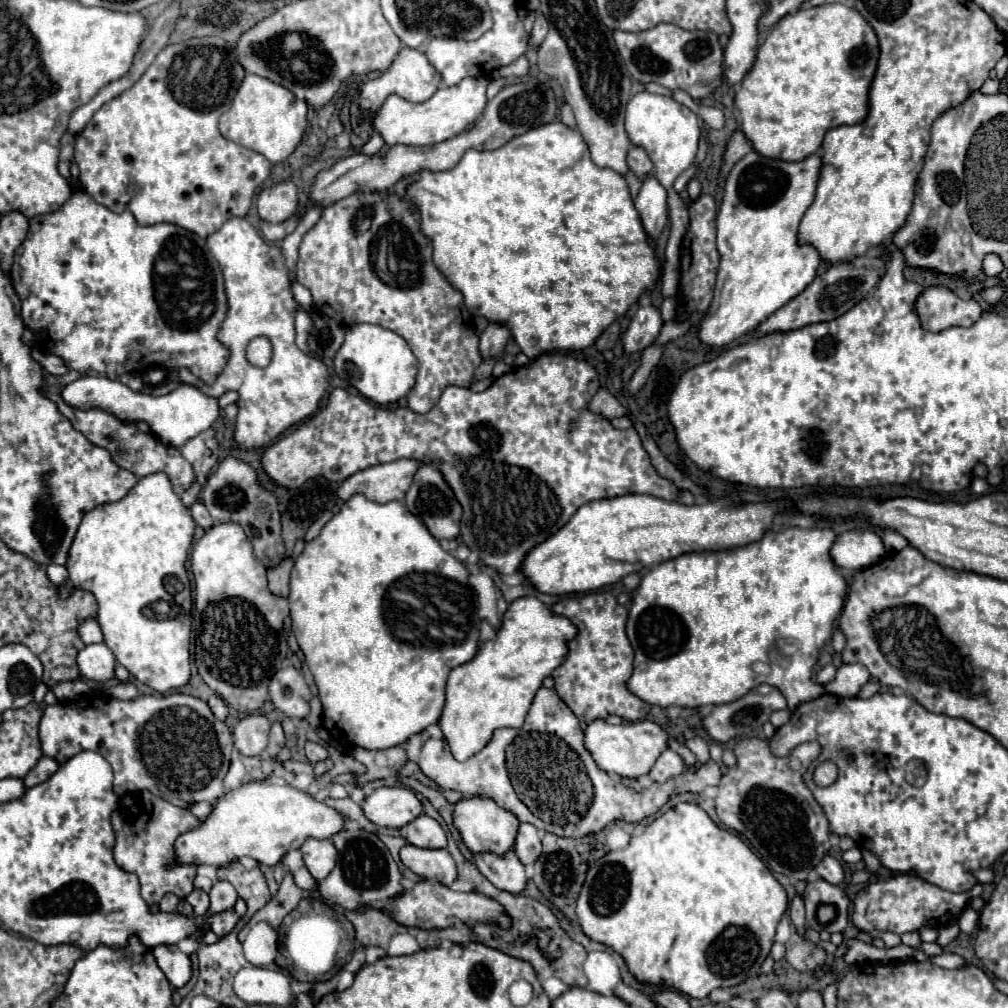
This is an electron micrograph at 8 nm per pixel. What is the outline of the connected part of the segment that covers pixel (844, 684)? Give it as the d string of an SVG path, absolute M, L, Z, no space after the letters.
M843 664L837 670L833 682L825 684L825 690L837 696L857 696L861 686L869 680L869 670L863 664Z

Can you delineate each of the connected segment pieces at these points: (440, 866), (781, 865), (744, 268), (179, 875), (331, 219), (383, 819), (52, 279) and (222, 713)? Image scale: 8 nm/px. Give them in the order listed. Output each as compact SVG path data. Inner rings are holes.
M405 844L399 852L401 862L421 878L437 880L443 886L451 886L457 878L455 860L447 850L427 850L413 844Z
M743 738L735 744L733 748L737 756L737 766L729 768L719 782L719 794L715 798L717 804L717 816L719 820L743 834L753 850L759 854L759 858L767 864L769 870L785 874L791 880L807 880L807 874L821 862L821 858L829 852L831 842L829 842L829 824L823 814L823 808L817 804L813 794L803 782L803 774L809 770L811 762L817 760L821 754L821 746L817 742L805 742L793 748L787 756L779 758L773 756L769 750L769 742L761 738ZM791 762L797 762L797 768L791 768Z
M751 150L729 172L729 186L725 182L723 200L717 214L717 252L721 256L717 270L717 286L711 306L705 312L697 332L701 344L705 344L707 350L729 346L743 334L755 330L775 310L779 310L791 298L801 294L813 282L821 258L815 248L807 244L801 246L797 242L797 228L803 214L813 202L819 168L821 168L821 158L817 154L801 162L783 162L783 160L765 158L755 150Z
M141 790L139 800L137 800L137 810L127 812L127 810L119 808L117 812L113 812L111 822L113 822L115 836L117 836L117 842L113 848L115 862L121 870L131 872L139 878L141 896L149 906L159 904L159 900L167 892L171 892L179 898L185 898L193 890L193 878L197 874L197 866L179 864L177 856L175 856L177 836L181 836L181 834L197 828L197 824L201 824L201 820L195 818L187 808L177 808L163 798L153 796L149 790Z
M357 192L327 206L321 220L305 234L299 246L297 282L309 288L319 314L329 316L343 326L379 324L405 338L419 360L417 384L407 394L413 412L429 412L447 386L471 386L473 372L483 362L471 314L463 304L463 294L435 268L431 260L431 242L419 230L419 212L405 198L389 196L387 192Z
M379 788L363 802L365 816L377 826L401 828L423 814L423 806L411 788Z
M77 190L73 192L73 196L55 212L49 212L45 216L35 216L29 220L29 232L23 240L23 244L17 248L15 252L15 262L13 262L13 288L21 300L21 308L23 308L23 322L25 326L35 334L37 342L57 354L59 358L63 358L67 368L77 370L79 374L87 374L87 372L97 372L97 374L105 374L107 378L115 380L121 374L143 374L149 368L165 368L165 370L179 370L179 368L189 368L195 376L199 376L203 382L211 384L221 370L227 364L229 358L229 350L217 342L217 330L227 314L227 300L225 300L225 286L223 286L223 274L221 268L217 264L217 260L213 258L213 254L209 252L205 240L181 226L175 224L151 224L151 226L139 226L135 216L131 212L121 212L115 214L109 208L97 204L85 190ZM193 304L199 306L207 306L211 310L199 310L199 314L195 314L191 310Z
M211 696L209 700L207 700L207 704L209 704L209 708L211 708L211 712L217 716L217 720L225 720L227 718L227 706L225 706L225 702L219 698L219 696Z

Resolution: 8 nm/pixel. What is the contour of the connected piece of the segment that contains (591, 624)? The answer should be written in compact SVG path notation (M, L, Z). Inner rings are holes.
M587 592L559 600L553 606L553 612L567 616L579 628L579 634L567 644L567 660L551 674L561 700L587 724L611 714L617 714L627 722L643 720L651 706L627 688L627 680L633 674L633 648L625 636L627 608L621 606L611 592Z

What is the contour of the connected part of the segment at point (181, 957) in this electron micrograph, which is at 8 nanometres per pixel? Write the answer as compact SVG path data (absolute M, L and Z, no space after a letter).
M155 946L153 956L175 988L181 988L191 978L191 960L177 946Z

